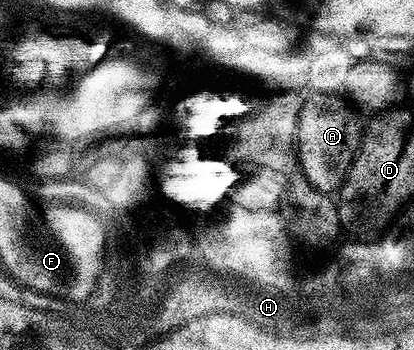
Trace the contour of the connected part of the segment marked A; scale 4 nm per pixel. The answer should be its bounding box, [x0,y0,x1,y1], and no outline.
[295,94,363,193]

